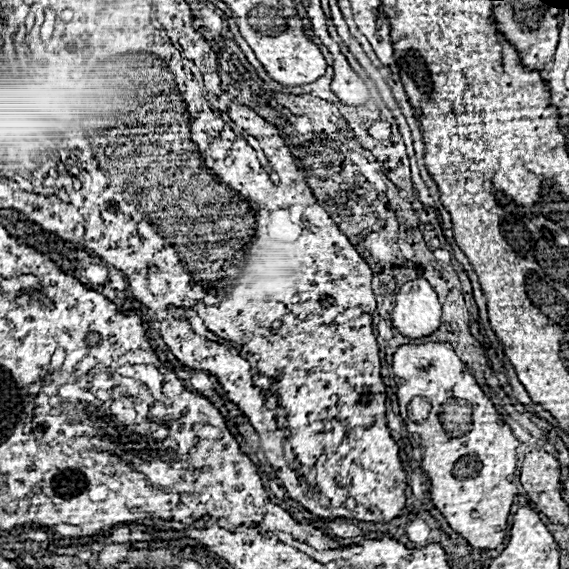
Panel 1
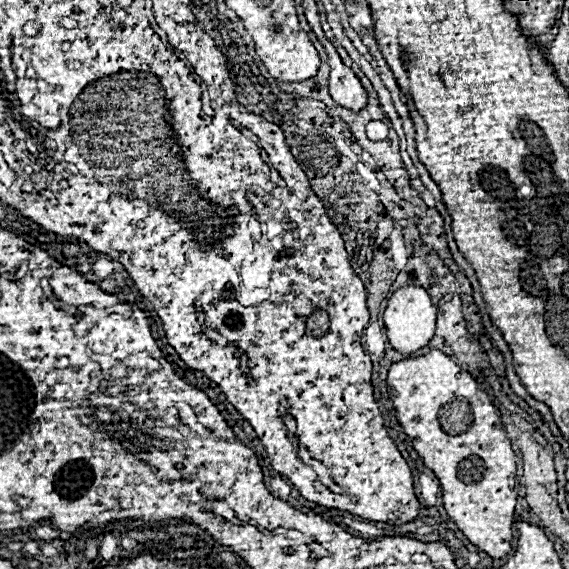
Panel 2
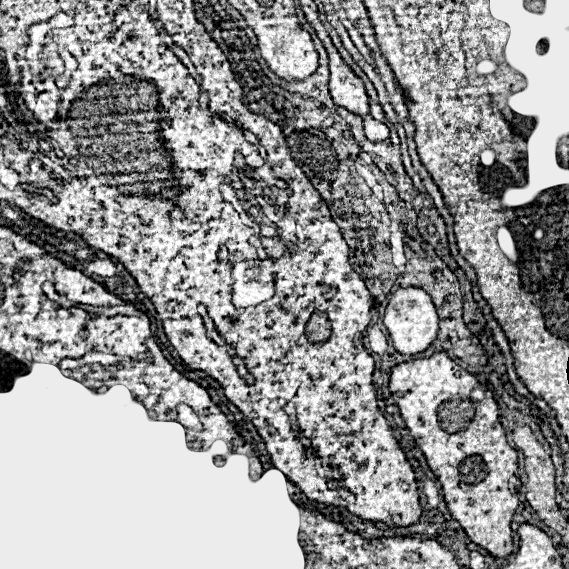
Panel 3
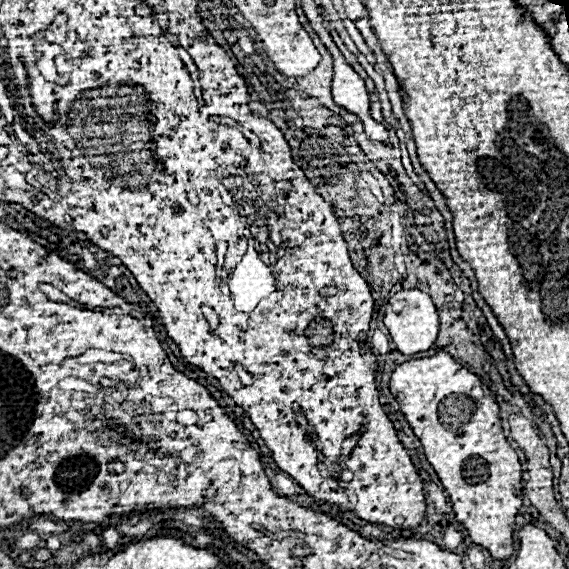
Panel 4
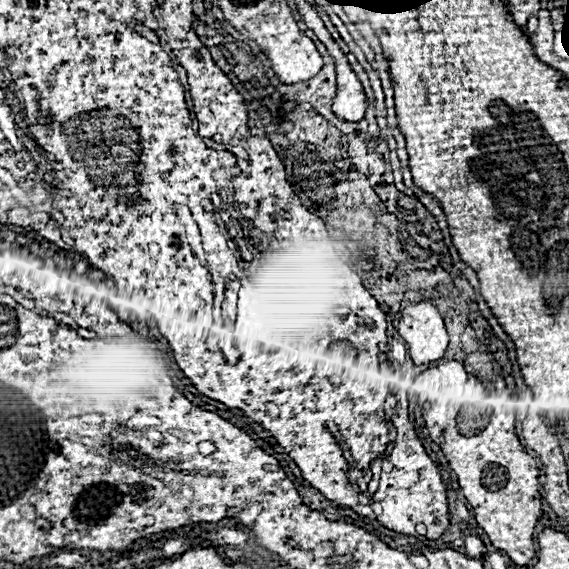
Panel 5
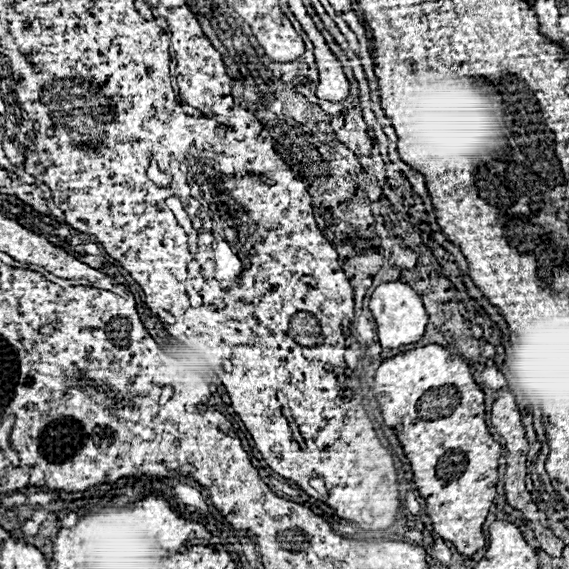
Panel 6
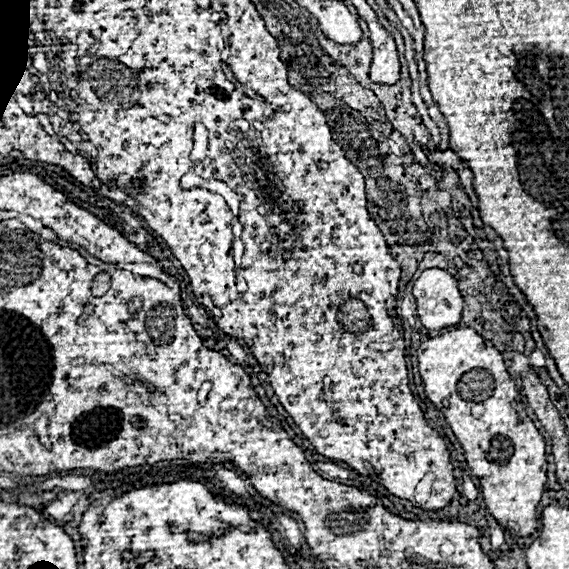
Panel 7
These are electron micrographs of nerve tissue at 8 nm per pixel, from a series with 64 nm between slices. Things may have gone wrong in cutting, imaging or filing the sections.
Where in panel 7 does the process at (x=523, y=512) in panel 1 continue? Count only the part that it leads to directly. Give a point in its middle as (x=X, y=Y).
(x=560, y=556)

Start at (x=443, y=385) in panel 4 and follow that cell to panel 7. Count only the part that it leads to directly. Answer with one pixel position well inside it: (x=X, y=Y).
(x=466, y=376)

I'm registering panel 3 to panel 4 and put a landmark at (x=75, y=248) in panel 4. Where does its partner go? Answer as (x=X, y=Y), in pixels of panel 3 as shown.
(x=75, y=248)

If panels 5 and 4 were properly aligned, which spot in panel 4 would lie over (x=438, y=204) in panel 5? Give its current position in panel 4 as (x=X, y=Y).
(x=444, y=197)

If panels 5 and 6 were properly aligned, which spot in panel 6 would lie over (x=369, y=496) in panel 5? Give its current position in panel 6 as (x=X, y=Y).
(x=315, y=479)

